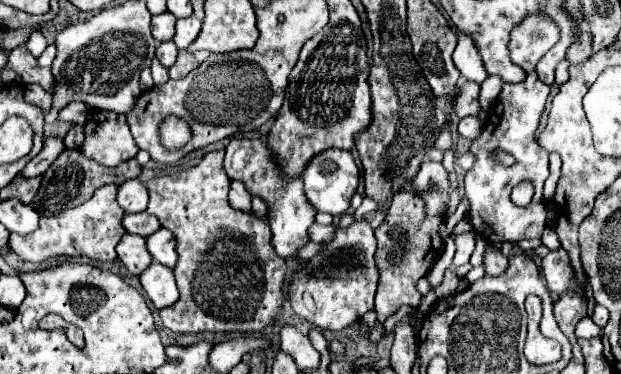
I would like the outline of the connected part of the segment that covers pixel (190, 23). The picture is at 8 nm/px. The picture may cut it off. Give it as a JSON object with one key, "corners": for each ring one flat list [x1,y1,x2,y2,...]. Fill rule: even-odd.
{"corners":[[188,16,188,18,180,18,176,20,176,36,174,42,180,50,188,48,196,36,200,34,200,20,196,16]]}

